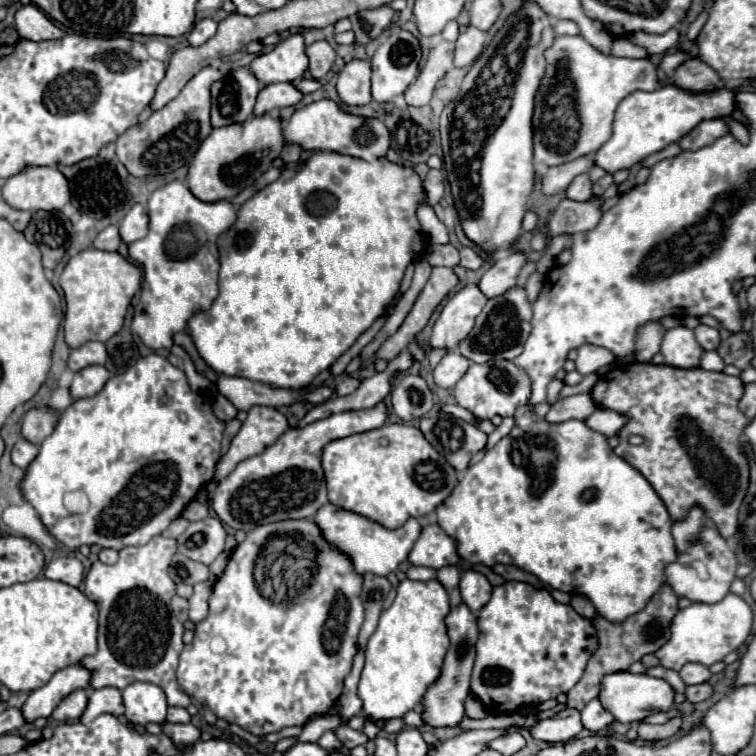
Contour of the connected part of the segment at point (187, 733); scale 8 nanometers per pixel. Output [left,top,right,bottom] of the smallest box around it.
[163,723,201,749]

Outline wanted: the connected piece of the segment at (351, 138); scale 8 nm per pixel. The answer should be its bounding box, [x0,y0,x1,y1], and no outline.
[285,99,391,161]

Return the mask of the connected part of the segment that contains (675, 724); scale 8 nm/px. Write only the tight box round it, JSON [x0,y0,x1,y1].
[637,717,681,741]

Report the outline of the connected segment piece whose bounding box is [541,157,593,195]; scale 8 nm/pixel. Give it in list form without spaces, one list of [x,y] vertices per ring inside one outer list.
[[[579,157],[575,161],[565,163],[565,165],[549,167],[547,173],[545,173],[545,177],[541,179],[541,191],[545,195],[563,193],[567,189],[567,185],[573,181],[573,177],[585,173],[589,167],[593,167],[591,157]]]

